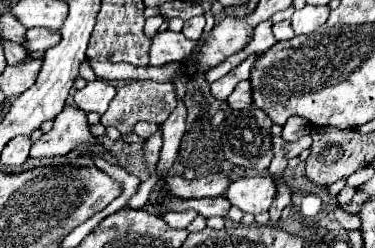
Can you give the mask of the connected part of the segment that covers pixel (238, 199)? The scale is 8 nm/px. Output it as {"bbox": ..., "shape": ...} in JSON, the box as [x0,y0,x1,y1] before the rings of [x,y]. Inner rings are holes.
{"bbox":[225,177,275,215],"shape":[[[245,177],[233,181],[227,187],[225,197],[241,211],[257,215],[271,207],[275,191],[275,181],[271,177]]]}

